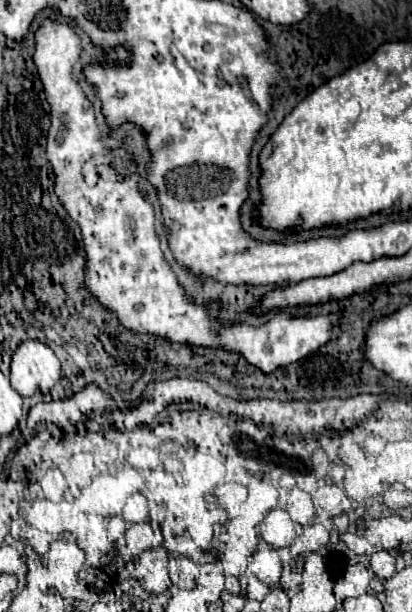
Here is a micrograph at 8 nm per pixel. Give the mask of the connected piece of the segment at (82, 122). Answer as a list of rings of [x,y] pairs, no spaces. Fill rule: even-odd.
[[[45,20],[35,40],[35,64],[47,92],[47,102],[51,104],[47,156],[55,170],[55,194],[69,216],[81,226],[87,250],[85,284],[89,292],[97,296],[103,306],[113,310],[125,328],[149,332],[173,342],[235,350],[263,372],[273,372],[279,366],[297,362],[323,342],[341,334],[339,316],[291,318],[279,312],[267,324],[253,328],[247,324],[229,326],[217,320],[219,302],[211,302],[209,306],[193,304],[177,284],[159,248],[153,208],[137,188],[137,174],[135,166],[129,162],[129,154],[123,148],[107,150],[101,146],[93,106],[71,78],[73,62],[81,54],[79,36],[65,22]]]

